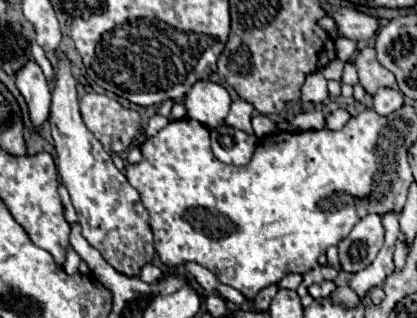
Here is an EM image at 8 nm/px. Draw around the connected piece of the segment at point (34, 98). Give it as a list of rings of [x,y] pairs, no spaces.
[[[28,59],[20,73],[16,73],[16,87],[28,103],[32,125],[40,129],[50,113],[50,87],[44,79],[40,65],[34,59]]]

